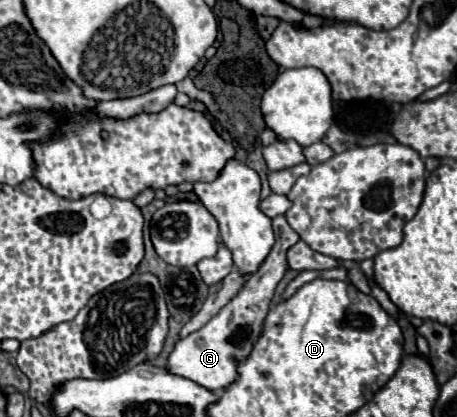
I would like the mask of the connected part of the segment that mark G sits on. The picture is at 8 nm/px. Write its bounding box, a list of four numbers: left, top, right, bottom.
[167,215,299,391]

